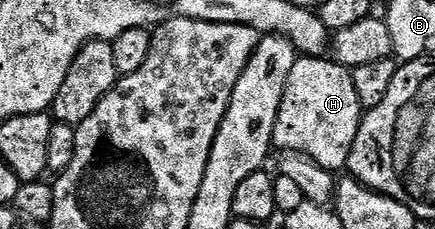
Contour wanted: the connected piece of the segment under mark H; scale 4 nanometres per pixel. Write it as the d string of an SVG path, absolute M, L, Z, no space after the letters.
M304 56L297 59L282 94L273 145L288 154L307 156L325 170L343 169L360 129L362 109L354 90L352 73L335 59Z

